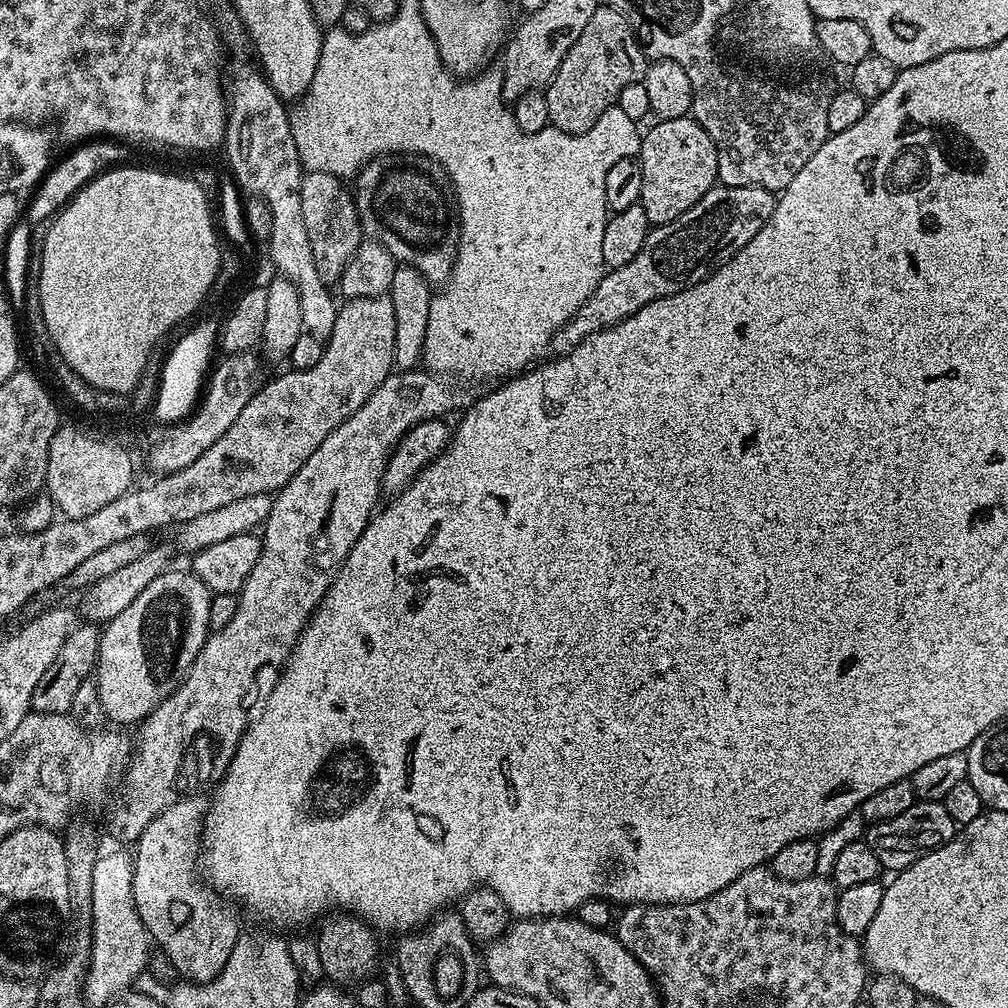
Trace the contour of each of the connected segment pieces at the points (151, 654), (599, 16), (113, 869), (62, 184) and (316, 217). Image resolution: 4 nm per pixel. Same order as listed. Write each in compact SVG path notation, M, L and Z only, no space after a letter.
M169 570L154 578L154 582L150 582L150 586L146 586L146 590L142 590L142 594L138 594L138 598L134 598L134 602L130 602L122 614L118 614L118 618L103 625L94 679L98 686L98 698L102 700L102 710L111 723L112 720L116 723L113 725L139 725L159 704L166 702L170 694L174 694L190 670L194 658L198 658L202 646L208 641L212 598L213 593L208 591L199 576L188 570Z
M611 6L596 8L594 14L590 14L590 22L586 22L582 34L578 34L578 42L570 46L570 54L562 58L562 66L558 66L551 82L546 86L544 96L549 110L549 125L566 134L582 134L590 130L590 126L594 126L594 122L598 122L598 118L602 118L602 114L606 114L606 110L615 105L618 94L622 94L626 86L643 81L648 66L649 61L644 55L640 41L636 39L632 23L617 8Z
M112 852L97 857L91 881L93 883L91 890L92 944L88 971L84 976L84 998L91 1007L92 1005L105 1007L114 997L129 989L137 976L145 973L149 967L147 964L150 958L150 946L152 947L154 941L134 906L133 864L129 853Z
M88 142L77 152L72 152L60 165L53 167L45 175L35 189L36 197L32 200L32 205L27 205L26 218L16 221L12 231L8 234L8 239L3 241L4 248L4 284L8 287L8 296L16 302L23 301L26 294L26 272L30 270L31 258L31 232L33 224L55 217L60 209L88 183L89 180L100 175L101 172L119 165L128 156L128 152L120 142Z
M305 172L300 187L302 222L306 222L306 234L310 234L310 254L314 254L314 266L318 266L318 278L329 286L339 281L362 243L356 198L344 184L347 183L334 174Z

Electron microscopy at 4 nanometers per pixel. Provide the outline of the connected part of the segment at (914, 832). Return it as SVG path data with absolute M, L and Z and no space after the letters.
M917 800L906 814L898 814L898 818L890 818L886 822L878 822L867 829L866 839L870 850L878 857L881 869L895 874L903 868L909 868L918 858L938 850L951 842L957 834L958 826L950 814L946 814L946 806L942 802L926 802Z

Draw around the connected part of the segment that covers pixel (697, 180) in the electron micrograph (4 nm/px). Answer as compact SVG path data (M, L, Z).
M691 115L669 120L656 120L649 132L643 133L638 159L642 166L642 194L640 205L646 210L649 225L665 224L690 210L711 188L717 187L718 154L710 134Z

